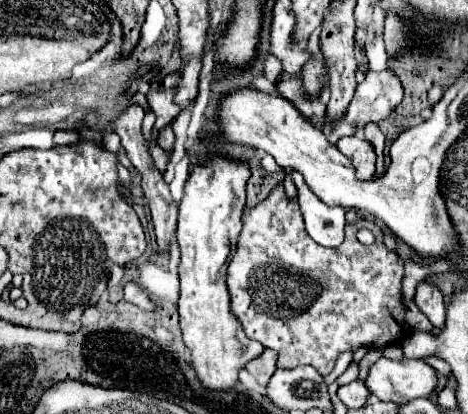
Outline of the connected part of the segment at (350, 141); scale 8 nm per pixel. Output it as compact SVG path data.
M347 136L337 142L337 148L341 154L345 154L355 168L357 180L371 180L375 174L375 152L373 146L359 138L359 136Z

